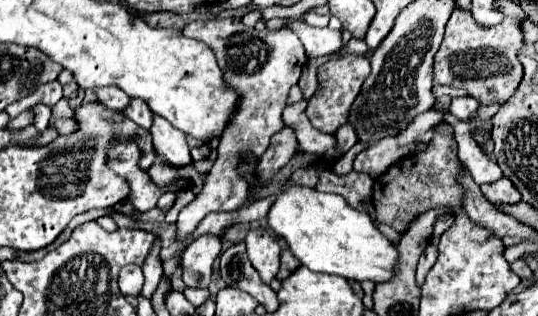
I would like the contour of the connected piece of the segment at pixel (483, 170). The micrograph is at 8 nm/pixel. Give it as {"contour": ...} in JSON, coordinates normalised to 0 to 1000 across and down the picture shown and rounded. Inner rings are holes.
{"contour":[[[809,323],[801,348],[822,351],[829,361],[827,383],[844,396],[844,440],[851,446],[851,497],[870,528],[877,566],[896,585],[896,579],[914,579],[933,560],[929,528],[907,503],[907,491],[888,465],[888,453],[874,434],[874,411],[859,383],[838,364],[831,342],[816,323]]]}

